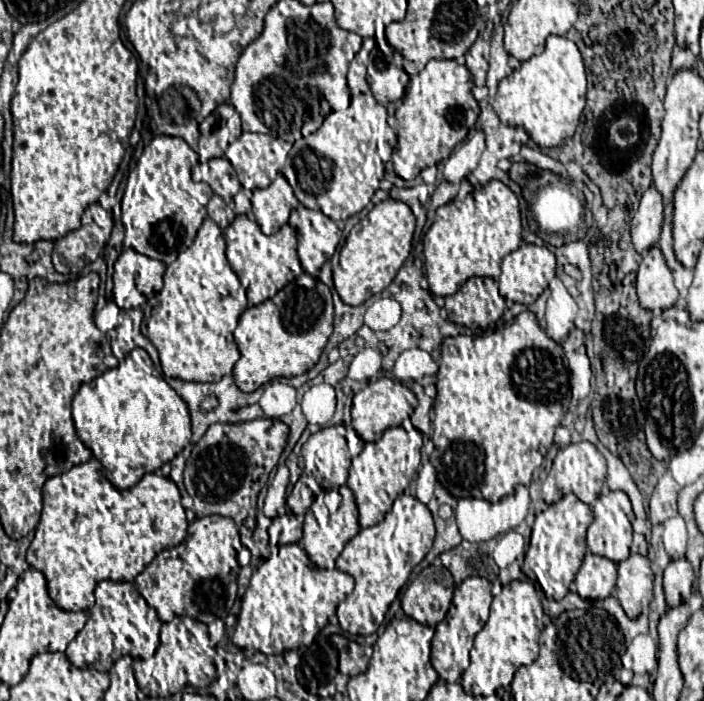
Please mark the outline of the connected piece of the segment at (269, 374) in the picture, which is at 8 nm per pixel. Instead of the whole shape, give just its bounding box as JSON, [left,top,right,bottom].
[233,274,333,392]

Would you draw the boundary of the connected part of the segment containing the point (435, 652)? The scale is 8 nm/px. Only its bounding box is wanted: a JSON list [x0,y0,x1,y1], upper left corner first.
[431,576,492,682]

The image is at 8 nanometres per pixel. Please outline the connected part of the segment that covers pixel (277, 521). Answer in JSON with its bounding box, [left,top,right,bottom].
[268,513,303,546]

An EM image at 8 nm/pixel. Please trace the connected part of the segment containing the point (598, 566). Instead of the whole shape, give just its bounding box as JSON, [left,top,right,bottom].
[575,552,617,600]

